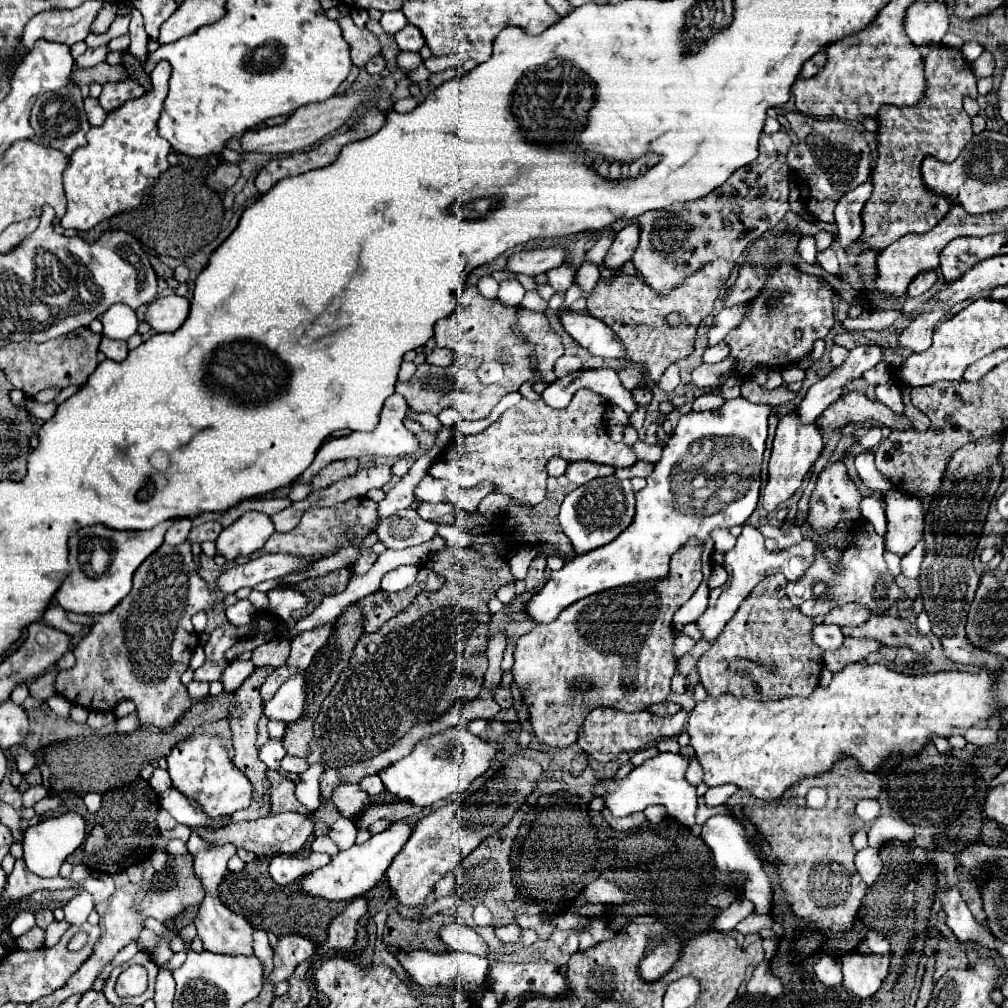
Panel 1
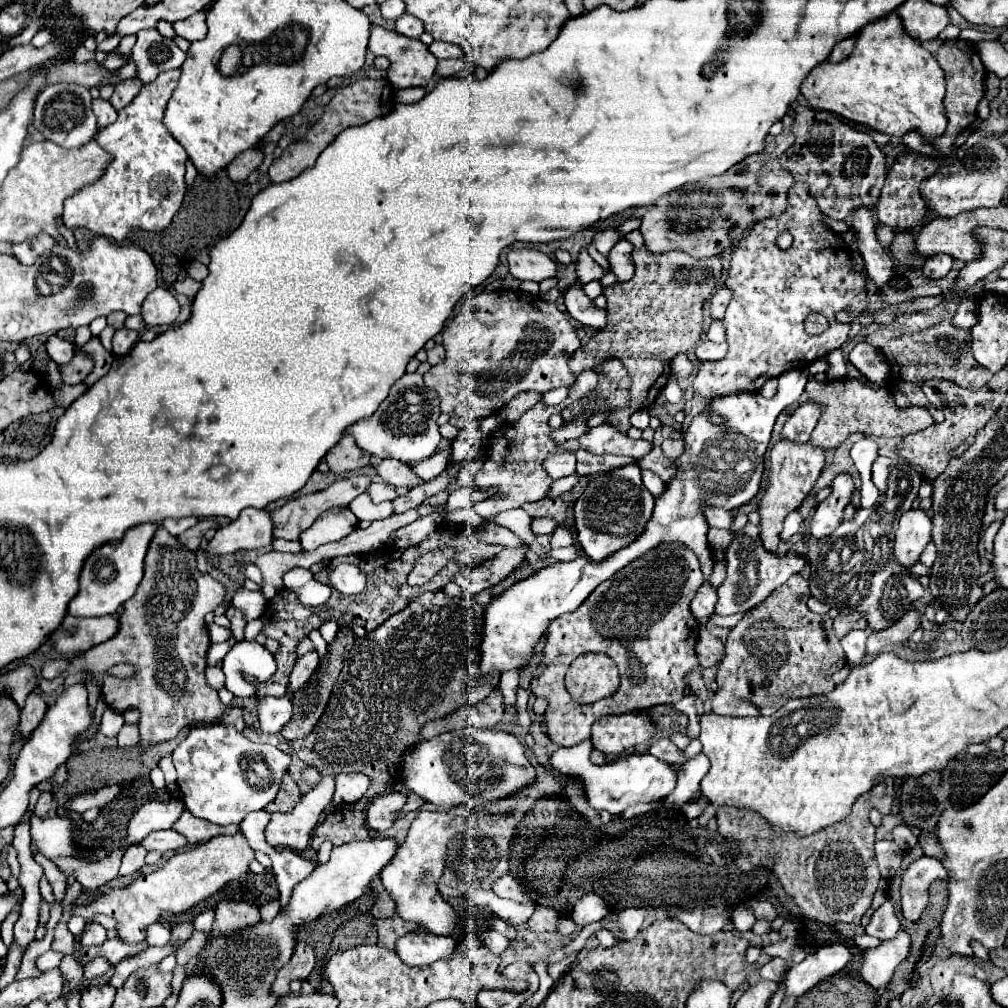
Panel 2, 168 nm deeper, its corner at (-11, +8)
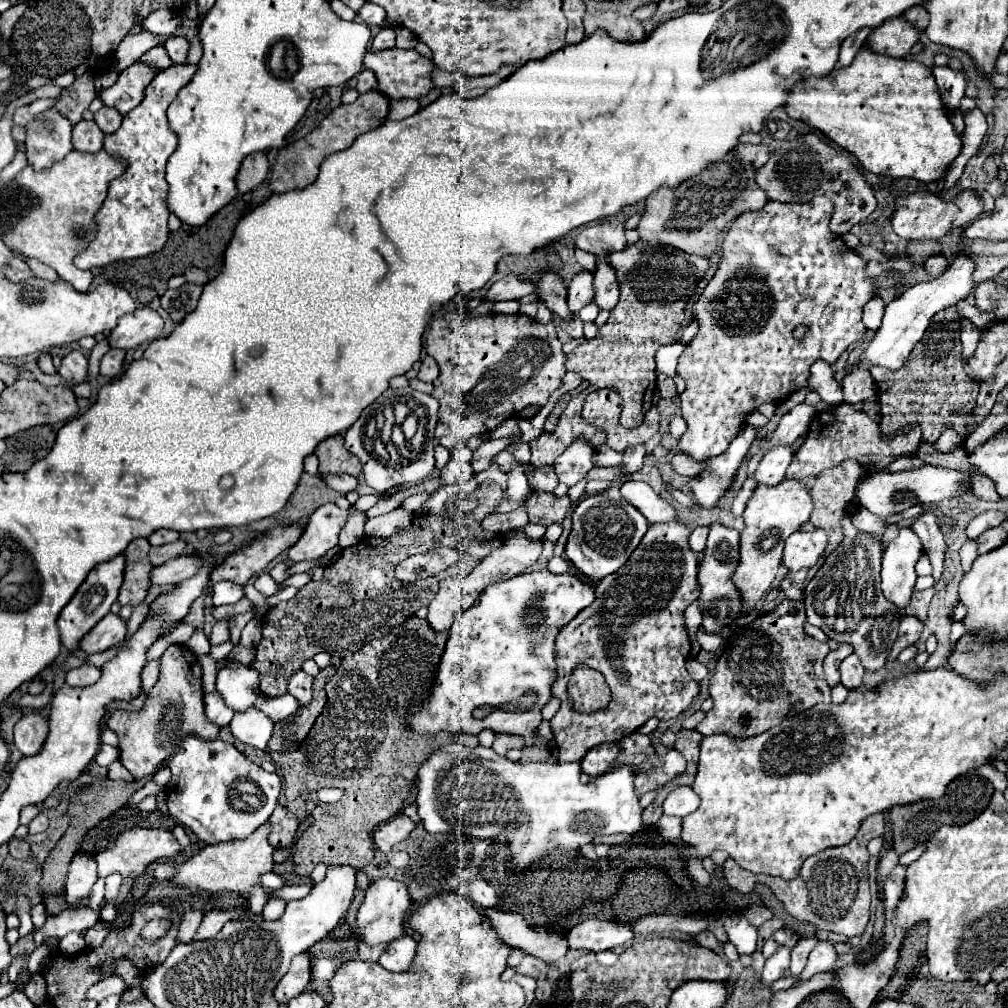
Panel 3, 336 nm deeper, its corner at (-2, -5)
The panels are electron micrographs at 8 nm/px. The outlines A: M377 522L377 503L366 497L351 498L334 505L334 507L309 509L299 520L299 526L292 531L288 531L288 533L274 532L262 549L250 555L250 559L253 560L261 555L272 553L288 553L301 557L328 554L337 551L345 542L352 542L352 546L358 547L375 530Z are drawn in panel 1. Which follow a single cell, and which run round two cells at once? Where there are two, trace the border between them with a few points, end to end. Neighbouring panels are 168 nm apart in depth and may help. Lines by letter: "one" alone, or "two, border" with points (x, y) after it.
A: one

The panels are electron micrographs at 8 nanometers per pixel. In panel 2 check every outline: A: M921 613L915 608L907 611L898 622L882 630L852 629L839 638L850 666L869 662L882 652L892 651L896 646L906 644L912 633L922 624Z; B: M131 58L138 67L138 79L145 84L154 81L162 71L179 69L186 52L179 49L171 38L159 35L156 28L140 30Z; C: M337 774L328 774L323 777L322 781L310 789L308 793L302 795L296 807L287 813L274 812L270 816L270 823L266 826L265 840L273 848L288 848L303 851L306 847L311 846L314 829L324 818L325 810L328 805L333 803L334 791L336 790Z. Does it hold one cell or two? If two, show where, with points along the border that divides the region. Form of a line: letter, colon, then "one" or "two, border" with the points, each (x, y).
A: two, border (871, 630), (865, 640), (864, 654), (862, 656), (864, 662)
B: one
C: one

